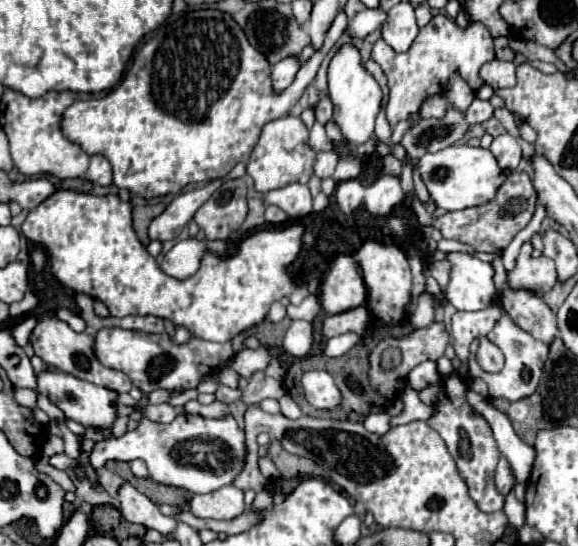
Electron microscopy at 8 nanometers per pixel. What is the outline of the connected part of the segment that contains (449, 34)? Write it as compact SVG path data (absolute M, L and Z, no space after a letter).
M434 16L424 28L420 28L418 38L406 52L394 52L382 38L374 44L372 58L380 64L384 70L384 76L388 80L388 104L386 104L386 120L390 126L396 126L400 120L410 120L412 124L418 124L422 102L428 96L440 94L446 90L448 80L454 72L460 72L460 76L468 82L468 86L476 92L482 88L480 68L488 60L494 58L492 48L492 36L488 28L480 22L472 24L468 30L460 30L454 20L448 16Z

